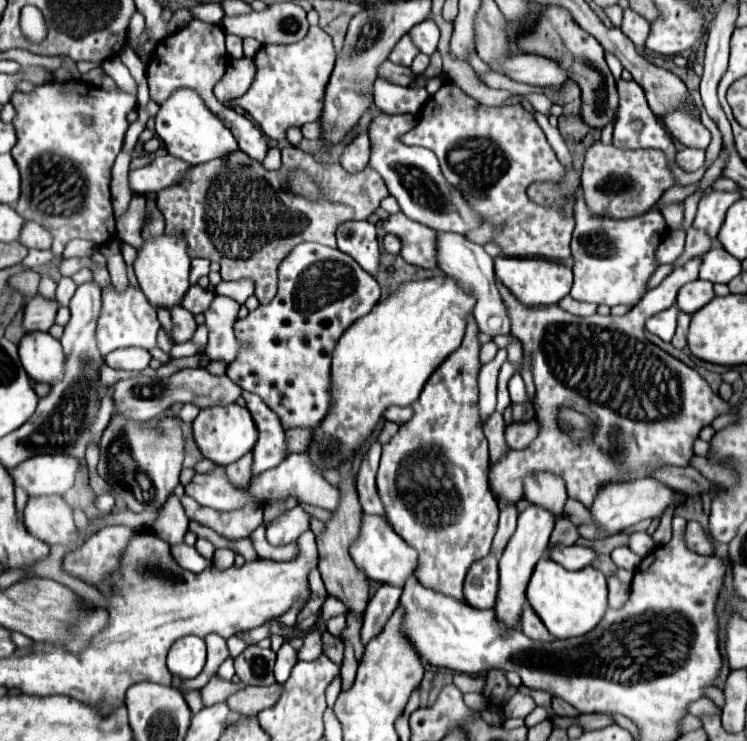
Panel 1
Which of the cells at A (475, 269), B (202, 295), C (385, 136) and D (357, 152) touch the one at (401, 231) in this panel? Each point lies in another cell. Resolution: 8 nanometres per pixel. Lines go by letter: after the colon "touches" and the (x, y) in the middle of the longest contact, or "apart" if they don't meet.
A: touches (435, 249)
B: apart
C: touches (418, 221)
D: apart

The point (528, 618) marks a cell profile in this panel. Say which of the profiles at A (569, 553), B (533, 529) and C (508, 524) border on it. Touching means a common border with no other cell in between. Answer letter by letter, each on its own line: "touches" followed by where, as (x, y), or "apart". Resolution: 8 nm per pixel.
A: apart
B: touches (521, 616)
C: apart

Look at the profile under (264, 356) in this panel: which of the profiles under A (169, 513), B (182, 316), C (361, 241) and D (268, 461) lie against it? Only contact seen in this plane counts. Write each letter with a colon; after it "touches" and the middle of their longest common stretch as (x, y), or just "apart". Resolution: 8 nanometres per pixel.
A: apart
B: apart
C: touches (356, 261)
D: touches (267, 405)

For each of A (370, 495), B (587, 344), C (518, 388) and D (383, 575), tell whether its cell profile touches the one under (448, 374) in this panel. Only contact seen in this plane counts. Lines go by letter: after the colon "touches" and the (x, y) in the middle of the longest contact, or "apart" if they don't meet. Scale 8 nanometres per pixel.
A: touches (376, 483)
B: touches (491, 489)
C: apart
D: touches (405, 543)

